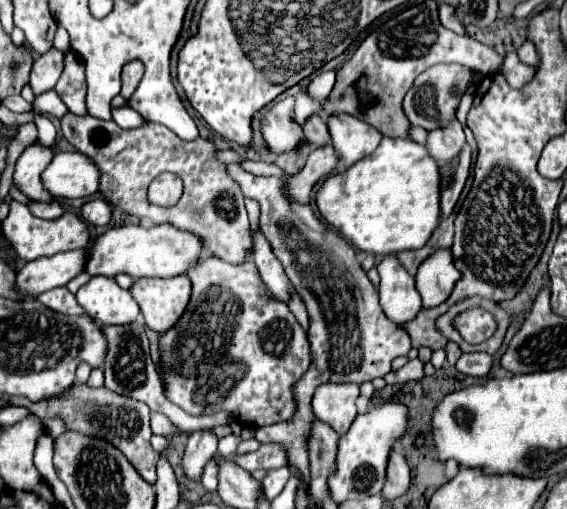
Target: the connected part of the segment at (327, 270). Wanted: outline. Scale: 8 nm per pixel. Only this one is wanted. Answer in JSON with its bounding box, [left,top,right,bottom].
[226,165,412,483]

